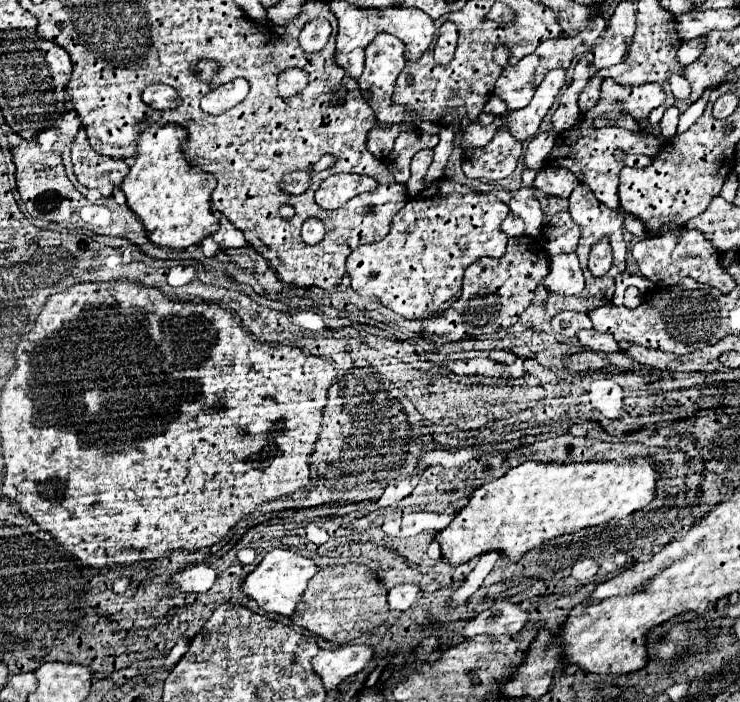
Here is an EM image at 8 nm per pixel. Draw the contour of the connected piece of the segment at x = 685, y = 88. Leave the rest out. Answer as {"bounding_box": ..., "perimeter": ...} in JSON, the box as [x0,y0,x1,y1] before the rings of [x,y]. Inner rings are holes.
{"bounding_box":[667,74,691,100],"perimeter":[[[681,74],[669,76],[667,82],[669,82],[669,88],[671,88],[671,92],[673,92],[673,96],[675,96],[677,100],[687,100],[687,98],[689,98],[691,88],[689,88],[689,82],[687,82]]]}

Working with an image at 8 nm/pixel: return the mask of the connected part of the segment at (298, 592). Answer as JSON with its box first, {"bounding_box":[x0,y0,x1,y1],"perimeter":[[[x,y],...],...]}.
{"bounding_box":[243,548,319,616],"perimeter":[[[275,548],[271,552],[267,552],[267,556],[263,558],[263,562],[247,576],[243,590],[247,596],[251,596],[253,600],[257,600],[257,604],[265,610],[265,612],[275,612],[275,614],[283,614],[283,616],[291,616],[295,612],[297,600],[301,600],[307,582],[317,574],[319,566],[305,556],[299,556],[291,550],[285,548]]]}

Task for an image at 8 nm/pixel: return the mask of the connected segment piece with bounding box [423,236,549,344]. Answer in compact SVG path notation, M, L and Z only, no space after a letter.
M510 237L501 258L481 258L465 270L461 300L433 320L425 320L423 336L435 344L455 342L463 338L487 336L497 330L511 328L523 310L531 304L537 284L549 274L549 256L543 246L530 237Z

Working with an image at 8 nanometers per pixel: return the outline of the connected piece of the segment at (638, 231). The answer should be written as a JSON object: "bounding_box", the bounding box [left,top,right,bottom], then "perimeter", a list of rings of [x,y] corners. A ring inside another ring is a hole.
{"bounding_box":[625,212,647,240],"perimeter":[[[625,212],[625,230],[629,230],[629,232],[631,232],[633,236],[637,236],[639,240],[643,240],[643,238],[647,236],[641,218],[637,218],[637,216],[633,216],[633,214],[627,214],[627,212]]]}

